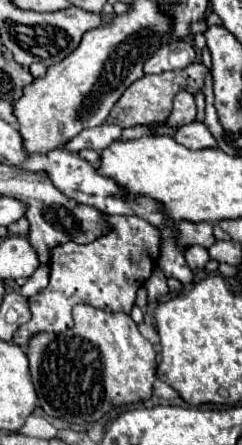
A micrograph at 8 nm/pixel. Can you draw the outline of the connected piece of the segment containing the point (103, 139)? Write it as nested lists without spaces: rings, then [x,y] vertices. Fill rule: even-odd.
[[[102,124],[90,130],[82,130],[76,138],[72,138],[66,148],[70,148],[72,152],[78,152],[82,148],[92,148],[92,150],[102,150],[106,146],[110,146],[114,140],[118,140],[122,136],[122,128],[116,128],[116,124]]]

